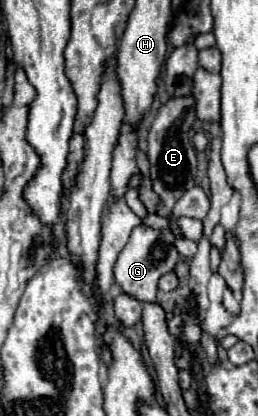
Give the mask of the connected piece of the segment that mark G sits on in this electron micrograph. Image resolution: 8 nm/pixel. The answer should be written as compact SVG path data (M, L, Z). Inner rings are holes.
M138 225L132 235L128 245L124 247L124 251L118 255L116 267L114 267L114 277L116 283L122 287L124 293L136 297L138 301L156 301L156 291L158 291L158 279L164 273L170 273L178 259L180 253L174 247L174 233L172 229L152 229L148 225Z

